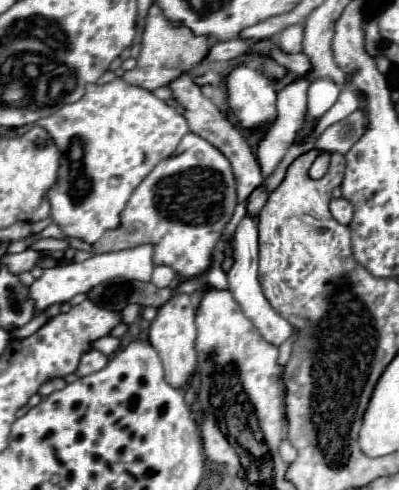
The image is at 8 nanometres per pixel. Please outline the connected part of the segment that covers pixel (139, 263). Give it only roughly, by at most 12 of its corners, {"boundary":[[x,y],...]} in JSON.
{"boundary":[[154,247],[96,253],[44,269],[36,309],[66,303],[104,281],[150,281]]}

